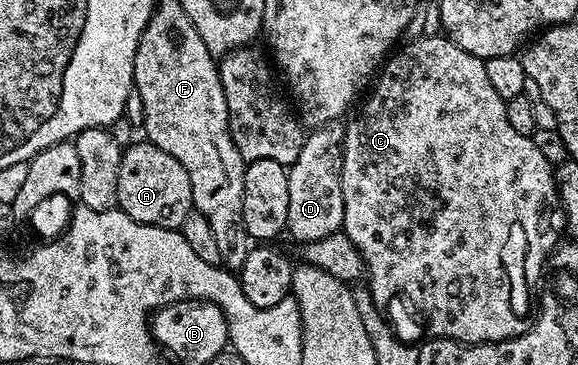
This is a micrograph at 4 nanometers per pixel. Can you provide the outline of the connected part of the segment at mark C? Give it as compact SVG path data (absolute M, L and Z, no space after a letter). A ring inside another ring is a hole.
M441 37L418 38L408 43L403 50L395 49L382 63L370 99L351 120L350 126L348 122L345 127L342 140L342 230L348 240L356 244L364 260L368 282L370 278L368 289L378 304L386 304L390 298L403 294L418 310L420 308L426 312L424 326L433 337L451 338L467 344L502 342L505 338L518 337L518 321L525 316L526 301L532 294L532 288L522 275L522 254L526 254L526 242L534 242L534 222L544 222L542 201L546 193L552 190L552 163L544 160L544 155L540 153L540 148L536 148L531 135L516 132L516 128L508 124L506 101L496 96L484 72L483 59L464 52L464 48L450 41L449 37Z

